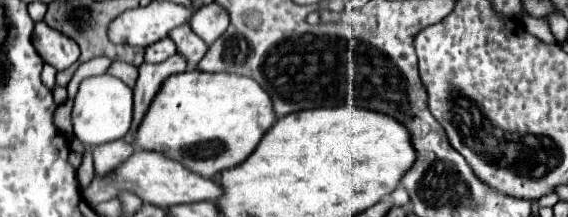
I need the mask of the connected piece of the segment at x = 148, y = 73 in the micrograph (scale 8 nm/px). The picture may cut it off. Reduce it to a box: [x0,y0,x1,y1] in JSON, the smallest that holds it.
[123,55,185,147]

